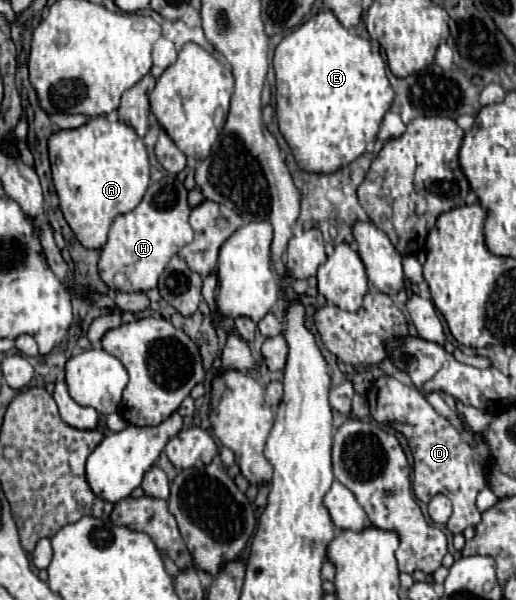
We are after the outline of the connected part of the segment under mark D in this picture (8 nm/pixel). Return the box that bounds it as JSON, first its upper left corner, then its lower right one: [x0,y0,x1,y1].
[372,377,488,535]

